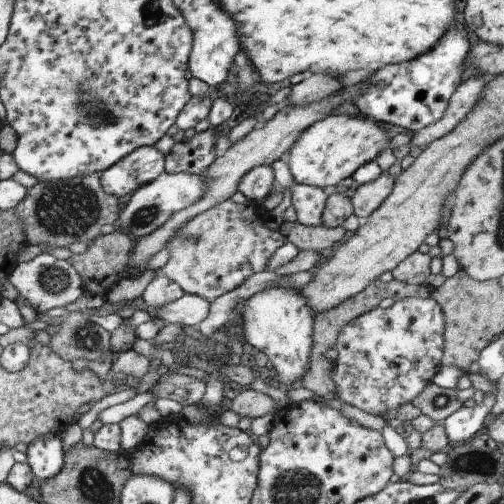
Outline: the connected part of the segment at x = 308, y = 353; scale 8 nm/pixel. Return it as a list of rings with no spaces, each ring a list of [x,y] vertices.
[[[272,288],[256,294],[242,308],[244,338],[264,352],[278,370],[279,380],[288,386],[300,386],[312,362],[314,320],[309,298],[302,288]]]

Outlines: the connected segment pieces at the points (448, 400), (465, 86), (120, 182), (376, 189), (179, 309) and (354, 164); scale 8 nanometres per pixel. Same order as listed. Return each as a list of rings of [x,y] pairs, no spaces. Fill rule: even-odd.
[[[431,381],[411,403],[428,418],[444,424],[449,416],[463,407],[456,391],[457,389],[447,389]]]
[[[478,75],[473,77],[457,86],[446,108],[446,114],[440,120],[428,124],[421,131],[416,131],[410,142],[415,149],[421,150],[434,140],[446,136],[459,122],[464,120],[470,108],[474,108],[474,104],[482,96],[482,90],[490,78]]]
[[[144,146],[101,173],[106,192],[124,198],[158,180],[168,167],[168,155],[156,146]]]
[[[382,171],[382,176],[376,178],[374,182],[367,182],[358,186],[351,197],[353,213],[361,221],[370,218],[374,211],[390,196],[394,183],[394,176],[389,171]]]
[[[185,293],[185,295],[172,304],[166,304],[162,308],[150,308],[152,314],[166,318],[170,323],[181,323],[190,326],[198,326],[204,322],[212,312],[211,300],[200,295]]]
[[[331,114],[312,124],[298,136],[298,144],[287,156],[292,174],[300,185],[312,185],[326,190],[326,186],[338,185],[340,180],[356,174],[358,168],[376,161],[380,153],[390,148],[392,136],[379,122],[362,114],[356,116],[347,114]]]

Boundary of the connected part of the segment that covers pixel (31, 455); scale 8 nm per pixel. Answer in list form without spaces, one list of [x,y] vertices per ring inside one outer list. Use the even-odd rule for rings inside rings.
[[[62,432],[38,436],[36,442],[29,444],[27,459],[39,479],[52,480],[64,470],[67,453],[64,452],[62,437]]]

